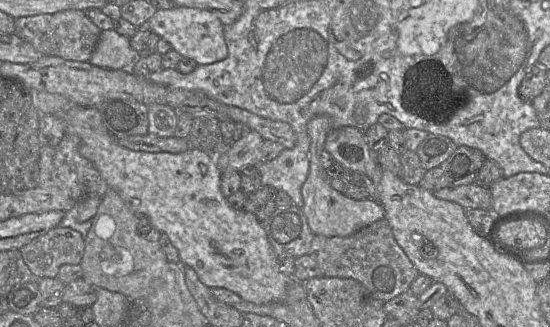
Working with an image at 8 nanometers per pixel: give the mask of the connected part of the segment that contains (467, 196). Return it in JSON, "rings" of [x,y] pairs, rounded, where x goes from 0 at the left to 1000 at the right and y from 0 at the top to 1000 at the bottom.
{"rings":[[[865,560],[838,566],[827,575],[805,575],[789,587],[791,602],[827,618],[844,639],[893,642],[895,596],[889,572]]]}

